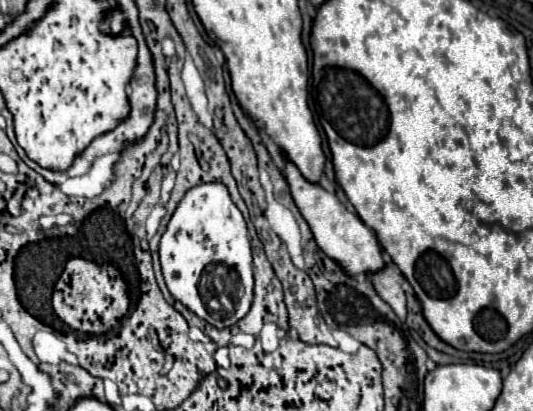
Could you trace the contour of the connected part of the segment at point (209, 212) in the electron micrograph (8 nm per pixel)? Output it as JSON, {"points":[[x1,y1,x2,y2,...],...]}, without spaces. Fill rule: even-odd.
{"points":[[208,183,198,185,196,189,190,189,184,195,184,201,176,207,166,233,160,239,160,263,164,281,168,285,168,291,176,301,186,305,192,313,196,313,200,319,210,323,216,329,232,327,236,325,252,305,254,297,254,279,252,279,252,249,248,239,248,229,242,213,228,197,228,189,220,183],[202,279,202,293,196,289,196,281]]}

